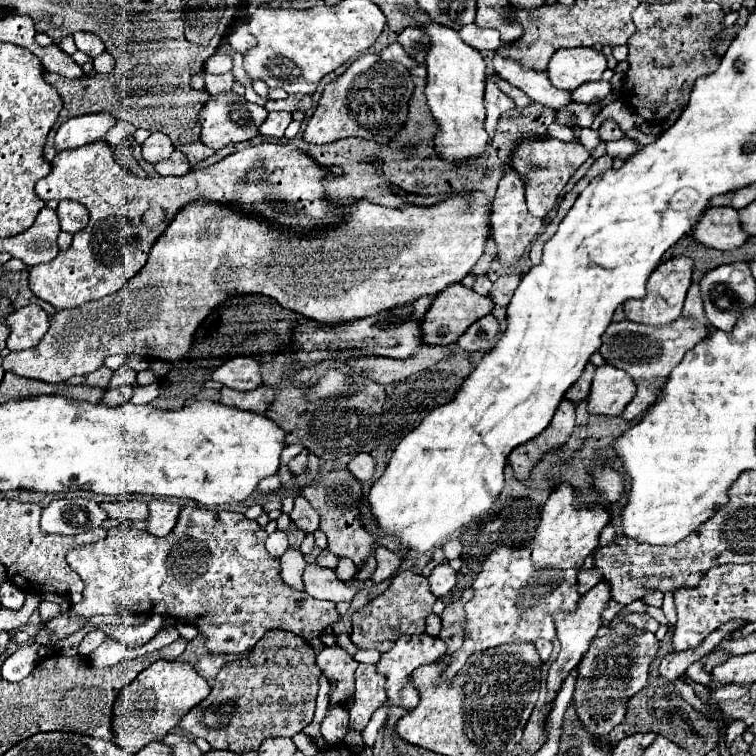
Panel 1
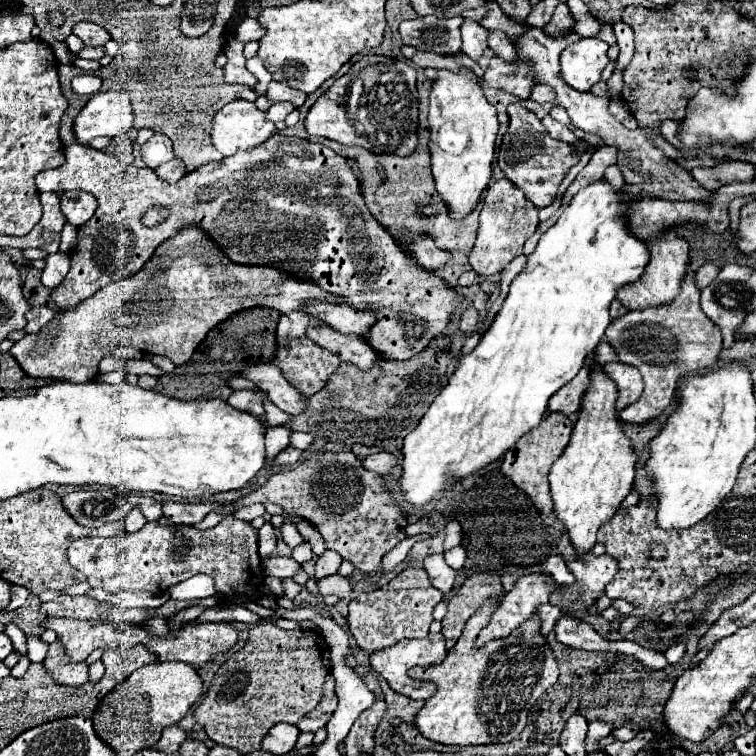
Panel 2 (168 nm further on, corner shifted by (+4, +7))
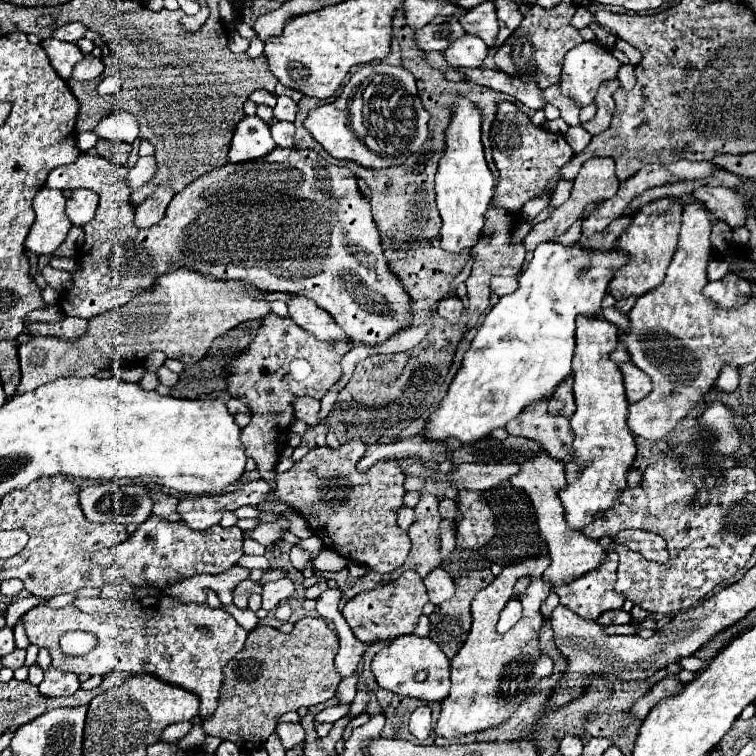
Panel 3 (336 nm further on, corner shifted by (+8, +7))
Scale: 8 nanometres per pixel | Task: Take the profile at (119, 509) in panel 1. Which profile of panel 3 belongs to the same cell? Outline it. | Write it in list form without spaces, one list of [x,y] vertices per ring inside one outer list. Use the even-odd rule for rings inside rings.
[[[153,492],[153,510],[151,510],[151,516],[157,516],[157,518],[165,518],[165,520],[179,520],[179,514],[177,514],[177,502],[179,498],[175,496],[169,496],[169,494],[163,494],[163,492]]]

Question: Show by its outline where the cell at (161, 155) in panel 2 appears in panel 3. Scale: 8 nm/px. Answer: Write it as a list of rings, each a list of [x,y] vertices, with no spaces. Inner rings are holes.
[[[141,156],[135,164],[133,170],[129,170],[129,186],[133,190],[149,184],[153,180],[153,176],[157,174],[157,162],[155,156]]]

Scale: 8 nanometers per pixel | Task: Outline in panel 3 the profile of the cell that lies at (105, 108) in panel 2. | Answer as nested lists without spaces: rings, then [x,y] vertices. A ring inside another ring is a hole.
[[[115,110],[111,114],[105,114],[93,132],[99,138],[105,140],[121,140],[121,142],[133,142],[139,136],[139,128],[135,118],[125,110]]]

